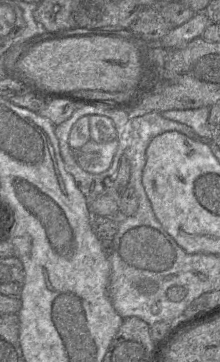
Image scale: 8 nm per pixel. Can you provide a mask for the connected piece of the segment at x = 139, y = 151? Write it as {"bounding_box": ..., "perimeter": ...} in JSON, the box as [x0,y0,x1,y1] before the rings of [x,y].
{"bounding_box":[123,112,202,195],"perimeter":[[[150,112],[143,115],[131,115],[123,130],[124,157],[130,165],[129,186],[136,195],[145,192],[142,185],[142,173],[146,163],[146,149],[157,135],[167,131],[177,131],[193,139],[202,139],[190,127]]]}

